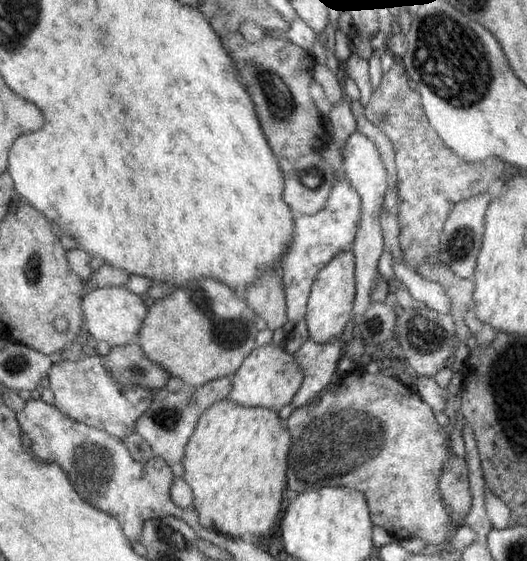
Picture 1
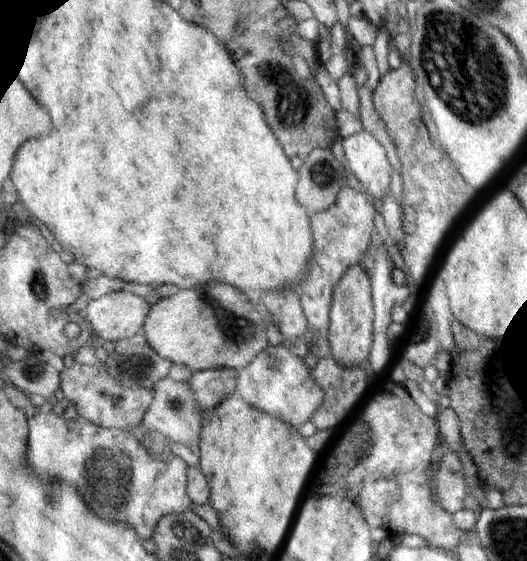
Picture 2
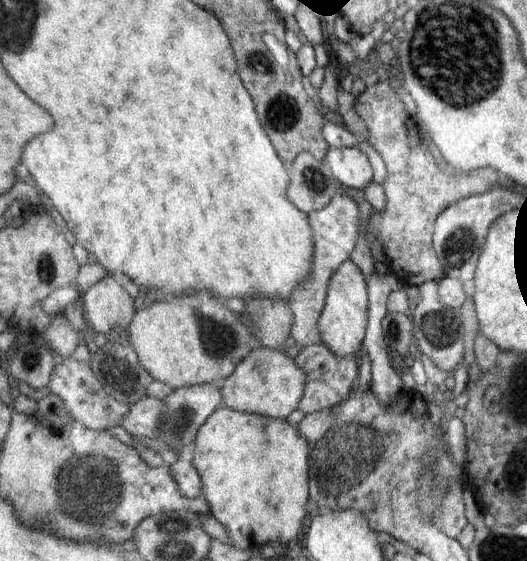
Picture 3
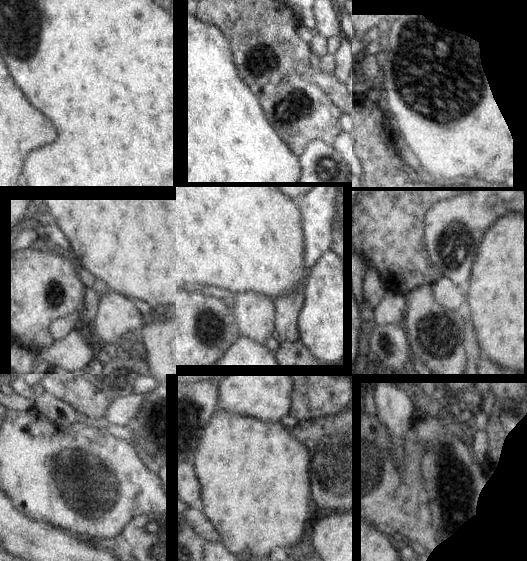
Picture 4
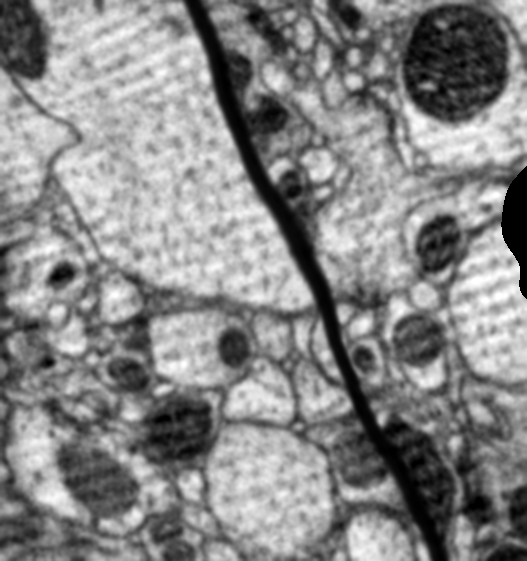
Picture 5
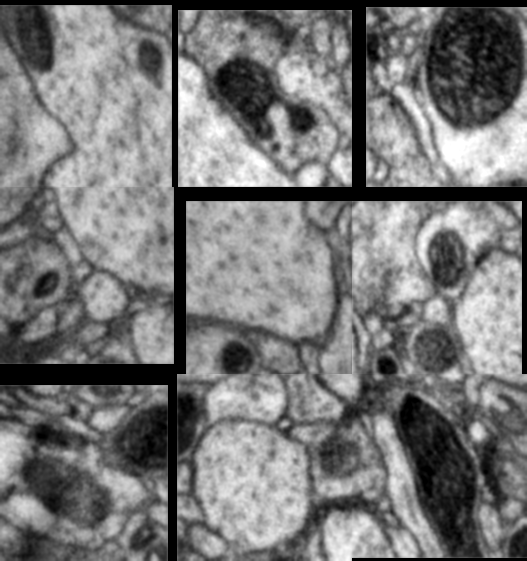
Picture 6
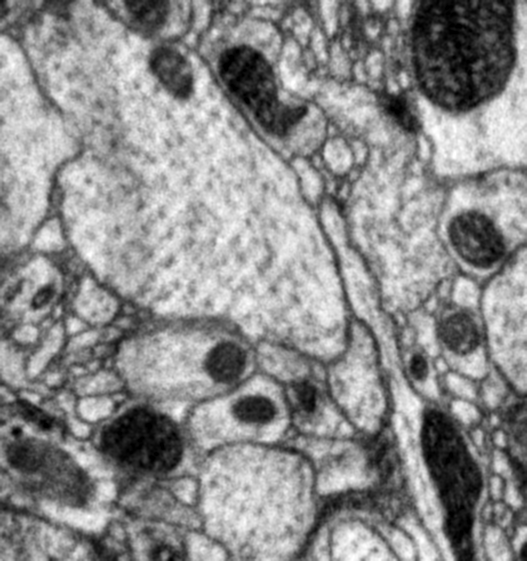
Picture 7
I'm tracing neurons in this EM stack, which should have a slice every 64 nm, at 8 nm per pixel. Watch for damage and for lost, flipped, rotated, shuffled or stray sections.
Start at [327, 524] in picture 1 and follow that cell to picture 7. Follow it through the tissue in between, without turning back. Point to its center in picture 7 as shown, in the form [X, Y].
[362, 558]

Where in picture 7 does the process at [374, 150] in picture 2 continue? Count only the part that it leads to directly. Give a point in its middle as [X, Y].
[336, 152]

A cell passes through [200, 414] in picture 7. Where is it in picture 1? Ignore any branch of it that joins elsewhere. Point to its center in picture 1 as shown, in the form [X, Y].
[266, 377]

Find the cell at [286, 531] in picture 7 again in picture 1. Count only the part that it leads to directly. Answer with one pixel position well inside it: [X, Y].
[238, 461]

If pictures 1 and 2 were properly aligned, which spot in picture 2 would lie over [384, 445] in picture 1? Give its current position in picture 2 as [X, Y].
[377, 443]

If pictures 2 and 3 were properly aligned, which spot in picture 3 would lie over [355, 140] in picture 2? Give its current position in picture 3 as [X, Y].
[340, 148]

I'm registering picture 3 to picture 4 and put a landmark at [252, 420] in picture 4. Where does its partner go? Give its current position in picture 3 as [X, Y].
[254, 422]

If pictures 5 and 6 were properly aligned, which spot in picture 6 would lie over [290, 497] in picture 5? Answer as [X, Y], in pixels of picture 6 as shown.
[268, 487]

